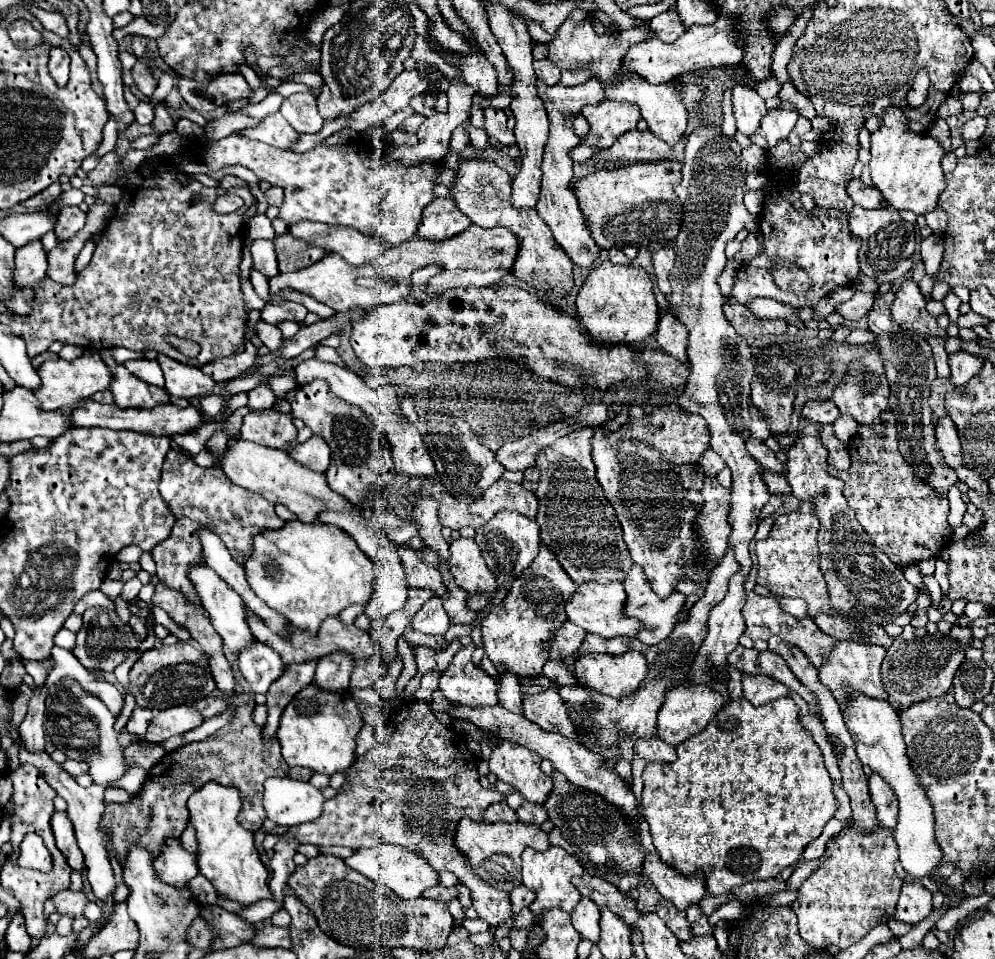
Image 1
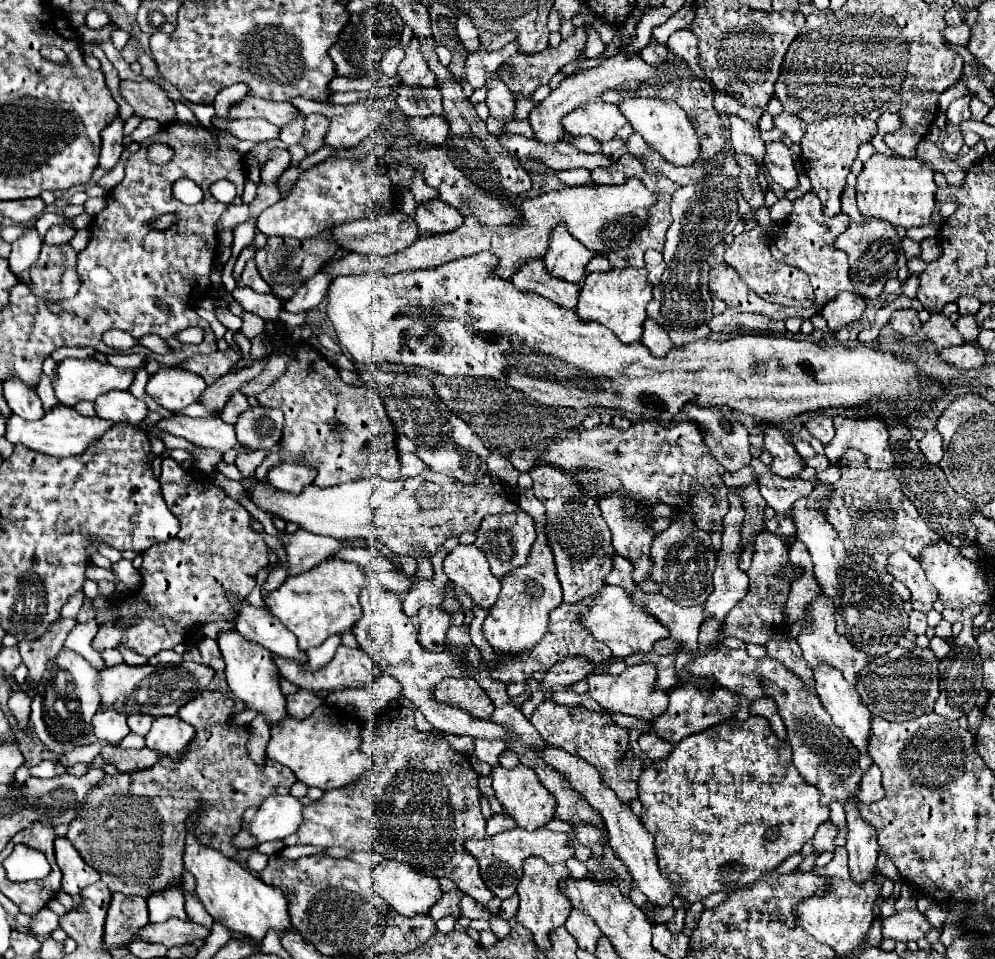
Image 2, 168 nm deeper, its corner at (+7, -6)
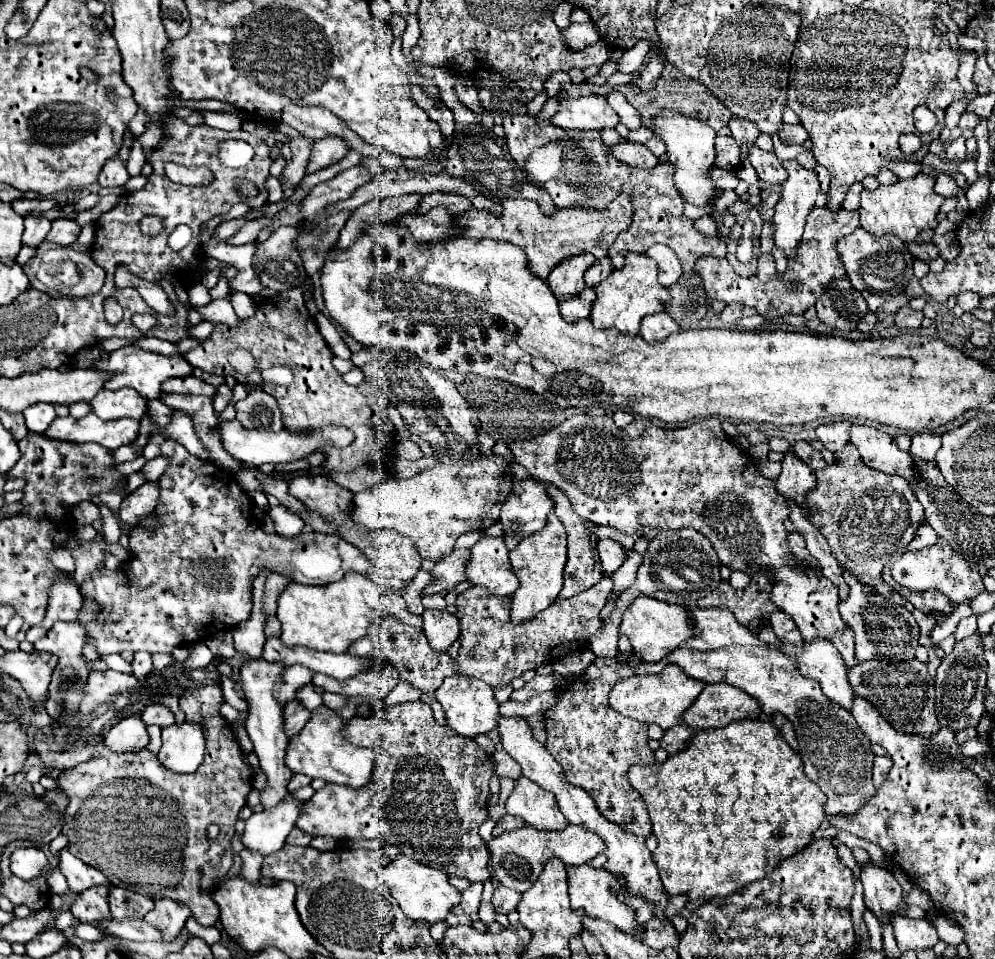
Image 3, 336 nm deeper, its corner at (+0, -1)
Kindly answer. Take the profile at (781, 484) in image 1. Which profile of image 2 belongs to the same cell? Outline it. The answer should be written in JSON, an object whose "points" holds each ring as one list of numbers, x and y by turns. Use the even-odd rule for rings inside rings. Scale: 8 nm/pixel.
{"points":[[775,515,771,519,765,519,765,529,769,529,771,533,775,533,777,537,789,537,795,533,795,525,791,515]]}

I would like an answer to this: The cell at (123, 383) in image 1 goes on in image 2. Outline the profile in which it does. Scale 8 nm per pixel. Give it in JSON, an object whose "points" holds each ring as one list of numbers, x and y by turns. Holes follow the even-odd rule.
{"points":[[109,391,95,401,97,417,113,423,137,425,147,417,147,405,129,391]]}

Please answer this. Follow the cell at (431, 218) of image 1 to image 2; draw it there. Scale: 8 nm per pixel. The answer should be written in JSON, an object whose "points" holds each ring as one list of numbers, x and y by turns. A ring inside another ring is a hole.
{"points":[[431,199,417,207,415,223,419,227,419,235,441,235,461,227,463,217,441,199]]}

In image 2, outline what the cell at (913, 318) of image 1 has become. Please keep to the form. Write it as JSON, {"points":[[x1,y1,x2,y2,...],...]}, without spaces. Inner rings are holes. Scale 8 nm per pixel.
{"points":[[915,309,895,311,895,313,891,315,889,325,891,325,897,333,903,333,903,335,915,335,915,333,921,329,921,321,919,321]]}

